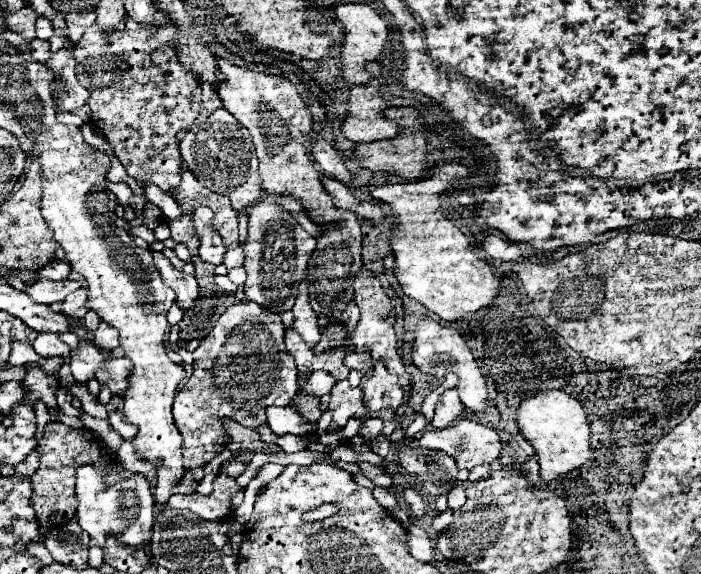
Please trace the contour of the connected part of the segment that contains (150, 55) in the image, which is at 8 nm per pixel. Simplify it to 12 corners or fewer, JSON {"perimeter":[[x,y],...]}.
{"perimeter":[[126,16],[74,44],[92,124],[128,176],[182,180],[200,80]]}

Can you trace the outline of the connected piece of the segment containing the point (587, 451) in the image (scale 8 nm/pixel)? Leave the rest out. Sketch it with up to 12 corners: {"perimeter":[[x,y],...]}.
{"perimeter":[[562,390],[526,398],[518,426],[544,482],[592,462],[590,422]]}

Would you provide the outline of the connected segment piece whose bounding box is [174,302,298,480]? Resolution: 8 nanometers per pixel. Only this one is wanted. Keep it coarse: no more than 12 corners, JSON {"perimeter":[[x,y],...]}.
{"perimeter":[[228,306],[174,398],[184,468],[298,384],[280,314]]}

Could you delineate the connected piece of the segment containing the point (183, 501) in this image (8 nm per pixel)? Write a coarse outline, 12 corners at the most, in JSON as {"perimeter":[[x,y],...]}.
{"perimeter":[[218,474],[208,496],[174,494],[170,504],[192,510],[202,520],[222,520],[244,490]]}

